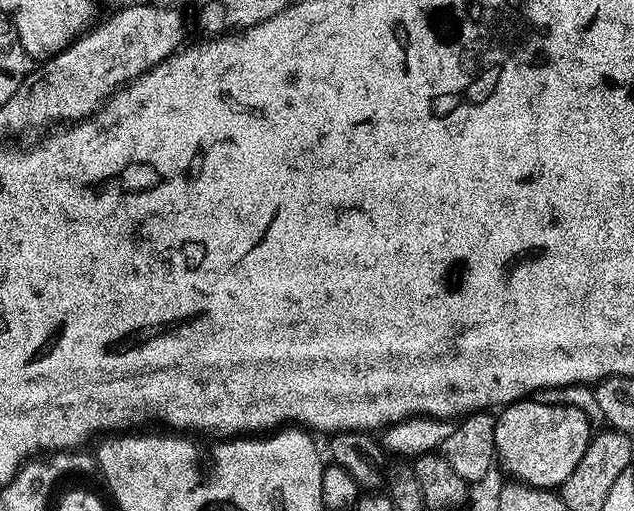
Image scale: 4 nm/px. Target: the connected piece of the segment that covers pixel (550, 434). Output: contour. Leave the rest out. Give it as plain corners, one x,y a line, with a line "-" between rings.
533,397
521,399
518,403
508,403
498,412
495,423
495,453
498,462
503,462
504,469
511,474
508,476
520,483
527,483
530,487
562,488
569,473
573,473
581,457
585,457
585,449
593,438
592,420
581,409
569,405
545,405
538,403

